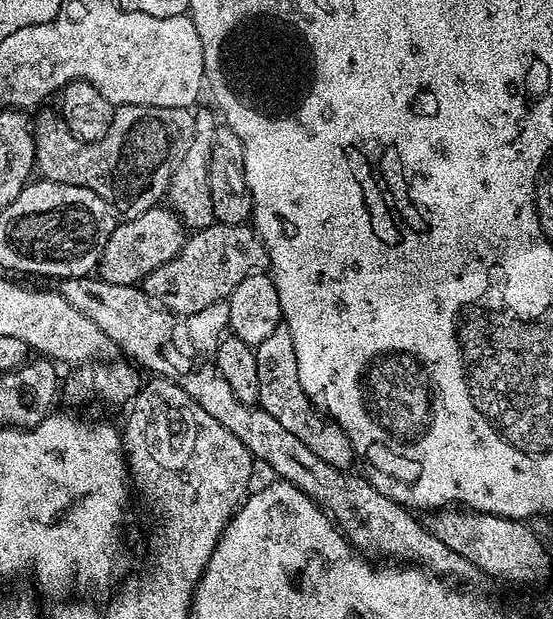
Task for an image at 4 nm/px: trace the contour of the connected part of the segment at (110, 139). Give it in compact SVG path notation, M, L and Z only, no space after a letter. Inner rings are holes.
M117 106L104 138L97 143L84 143L52 111L44 111L34 119L35 170L39 174L41 171L47 182L69 183L98 193L104 204L124 219L146 213L165 198L162 184L196 132L195 114L187 107Z

